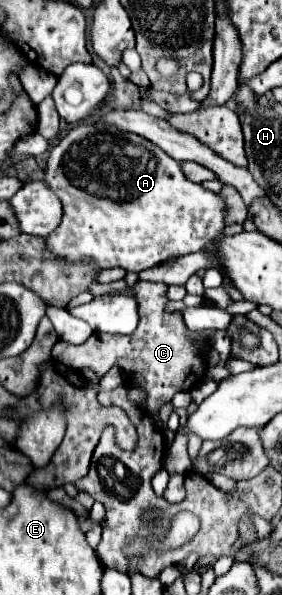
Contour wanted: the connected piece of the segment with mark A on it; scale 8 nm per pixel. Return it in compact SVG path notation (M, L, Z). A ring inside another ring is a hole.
M87 123L73 127L49 153L43 181L63 203L61 225L45 237L47 249L71 263L91 259L99 271L121 267L129 271L143 271L155 267L171 257L201 251L207 239L223 231L223 201L217 193L203 189L183 177L181 165L167 157L151 141L125 133L103 123Z

